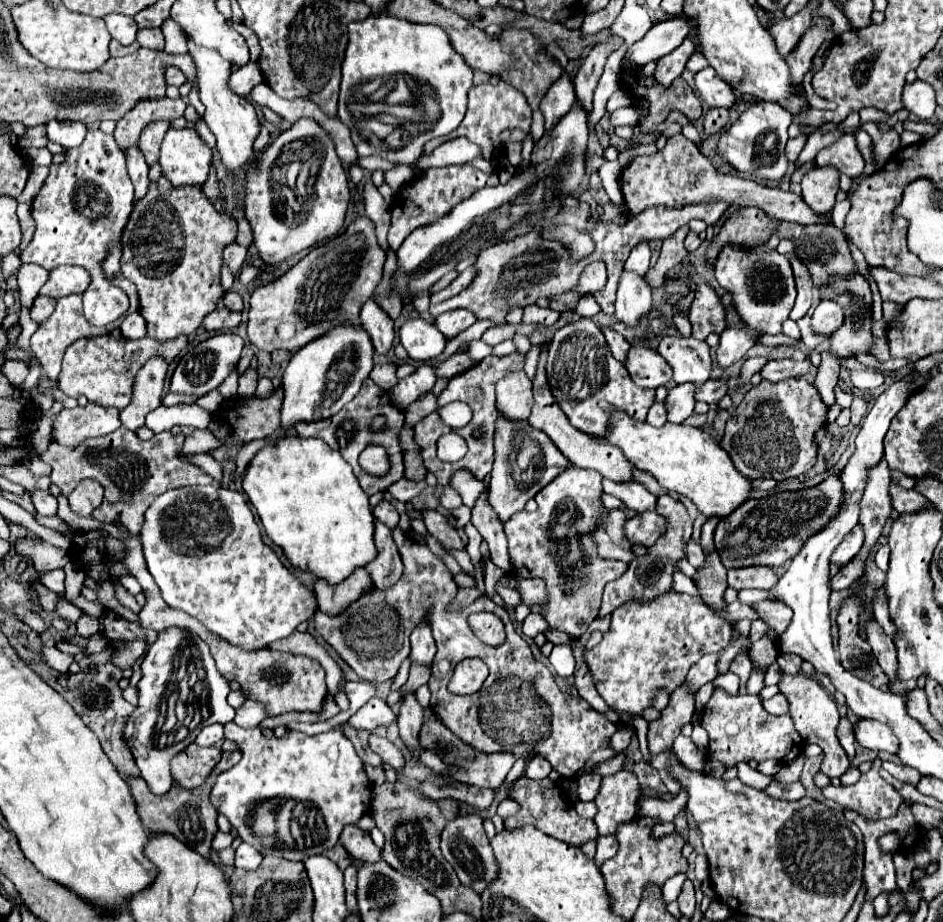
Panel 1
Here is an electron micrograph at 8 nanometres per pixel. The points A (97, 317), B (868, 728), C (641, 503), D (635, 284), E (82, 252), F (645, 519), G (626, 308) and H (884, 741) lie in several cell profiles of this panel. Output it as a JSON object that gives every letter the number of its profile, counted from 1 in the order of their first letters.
{"A":1,"B":2,"C":3,"D":4,"E":1,"F":5,"G":4,"H":2}

